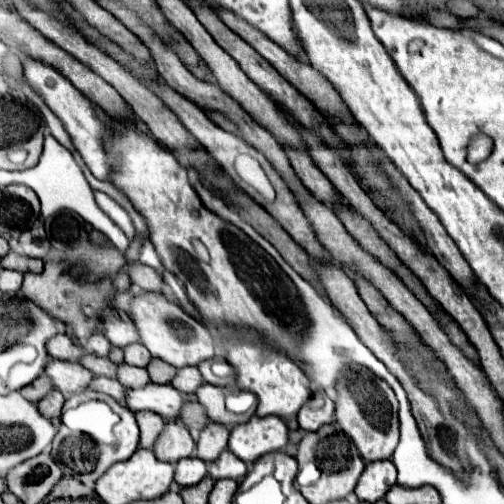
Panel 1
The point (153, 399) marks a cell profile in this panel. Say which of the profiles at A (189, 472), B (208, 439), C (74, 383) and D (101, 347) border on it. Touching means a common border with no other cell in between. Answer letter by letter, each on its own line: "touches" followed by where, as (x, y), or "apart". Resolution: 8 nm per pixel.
A: apart
B: apart
C: apart
D: apart

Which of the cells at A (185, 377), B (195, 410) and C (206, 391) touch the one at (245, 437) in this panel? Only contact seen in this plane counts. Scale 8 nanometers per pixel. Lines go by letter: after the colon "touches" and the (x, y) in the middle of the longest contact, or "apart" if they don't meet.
A: apart
B: apart
C: touches (241, 423)

